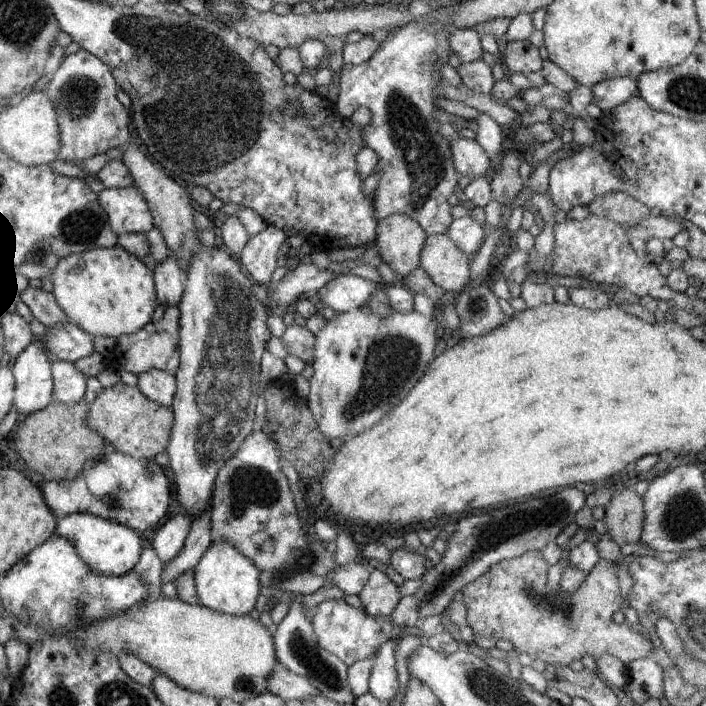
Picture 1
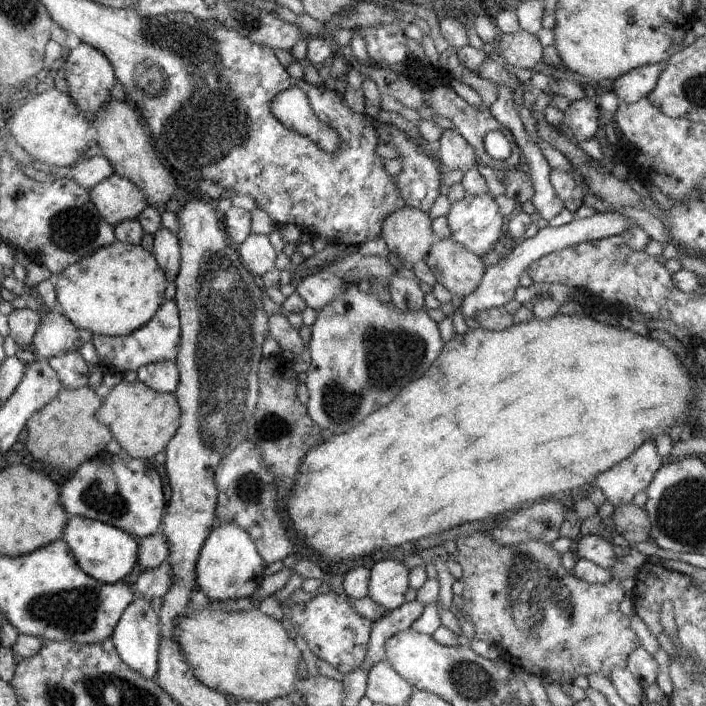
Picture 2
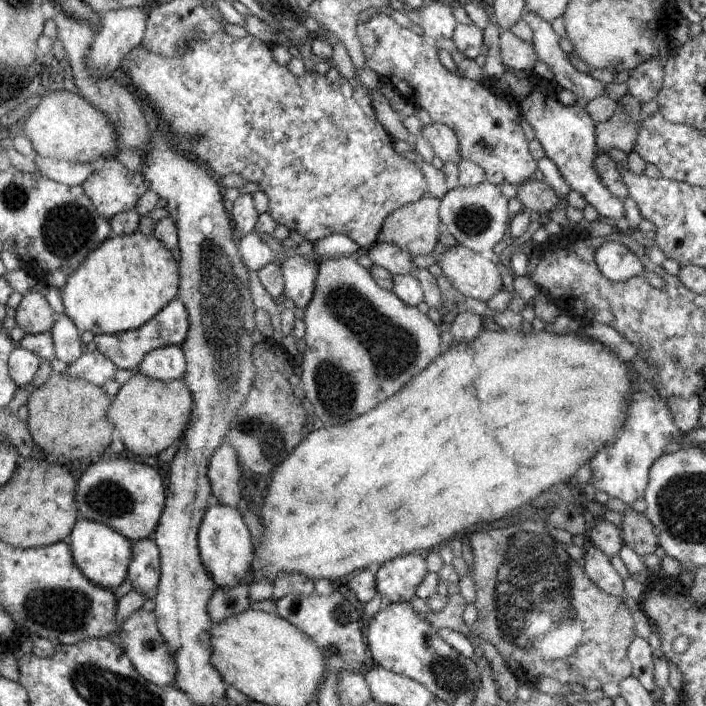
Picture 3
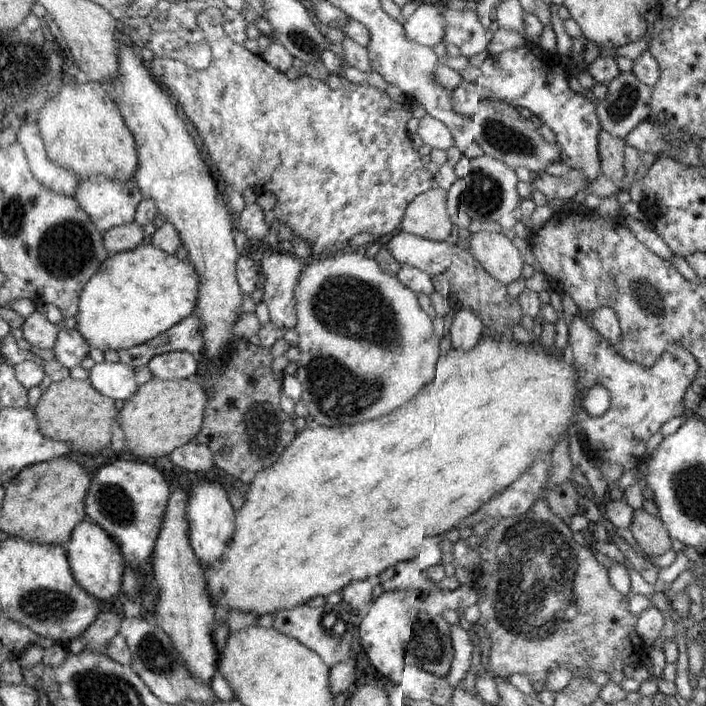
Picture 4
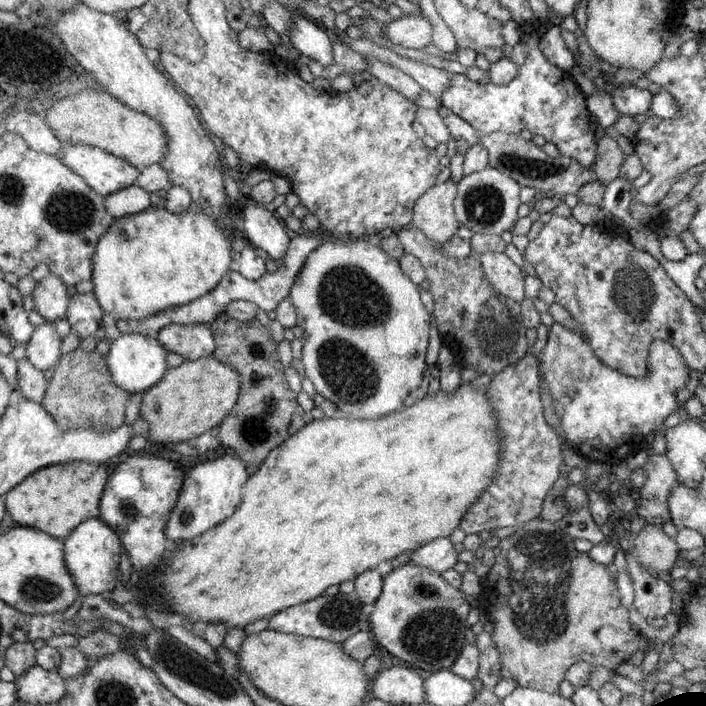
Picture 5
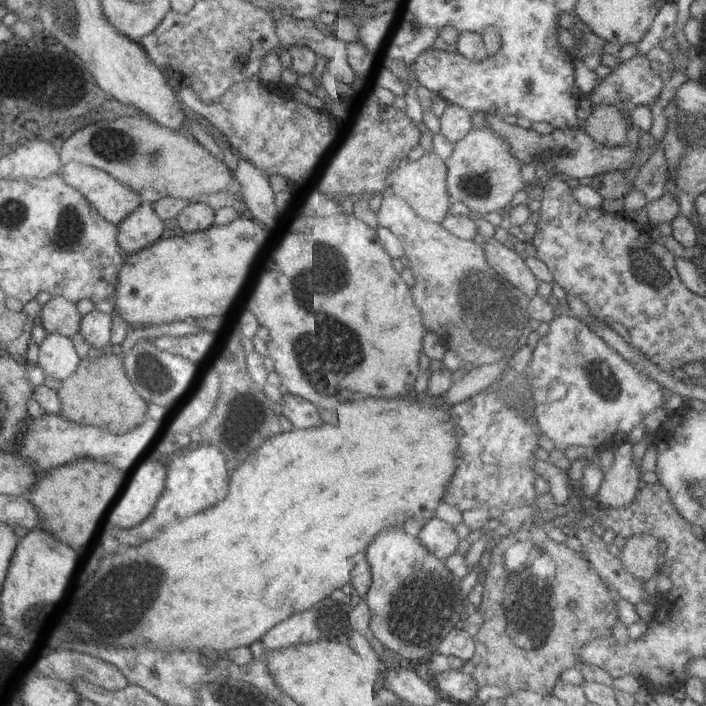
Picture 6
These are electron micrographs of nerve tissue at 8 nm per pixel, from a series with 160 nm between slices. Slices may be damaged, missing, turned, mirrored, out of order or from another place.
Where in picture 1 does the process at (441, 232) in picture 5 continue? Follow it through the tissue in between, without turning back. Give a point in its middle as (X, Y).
(400, 239)

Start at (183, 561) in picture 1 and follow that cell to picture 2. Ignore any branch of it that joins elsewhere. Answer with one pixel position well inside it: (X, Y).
(152, 584)

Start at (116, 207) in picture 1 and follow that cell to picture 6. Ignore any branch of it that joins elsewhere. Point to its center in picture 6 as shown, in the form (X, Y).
(113, 200)

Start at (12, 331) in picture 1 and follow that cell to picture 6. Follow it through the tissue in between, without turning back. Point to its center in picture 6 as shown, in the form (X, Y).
(59, 316)

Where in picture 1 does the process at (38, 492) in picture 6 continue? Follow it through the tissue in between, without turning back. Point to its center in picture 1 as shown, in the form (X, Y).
(13, 519)

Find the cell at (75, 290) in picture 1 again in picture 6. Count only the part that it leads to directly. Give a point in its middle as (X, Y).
(187, 278)

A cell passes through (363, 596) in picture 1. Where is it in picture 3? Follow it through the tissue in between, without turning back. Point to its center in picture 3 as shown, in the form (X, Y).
(398, 580)

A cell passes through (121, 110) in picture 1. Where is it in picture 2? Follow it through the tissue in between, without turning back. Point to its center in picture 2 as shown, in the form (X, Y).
(90, 74)

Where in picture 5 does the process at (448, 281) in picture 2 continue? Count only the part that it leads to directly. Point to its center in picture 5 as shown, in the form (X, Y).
(508, 279)

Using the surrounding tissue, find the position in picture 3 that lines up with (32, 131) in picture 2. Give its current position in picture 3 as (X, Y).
(32, 131)

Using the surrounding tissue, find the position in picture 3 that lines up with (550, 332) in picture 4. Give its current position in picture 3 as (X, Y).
(545, 347)

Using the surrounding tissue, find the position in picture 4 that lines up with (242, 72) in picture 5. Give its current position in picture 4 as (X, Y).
(247, 85)

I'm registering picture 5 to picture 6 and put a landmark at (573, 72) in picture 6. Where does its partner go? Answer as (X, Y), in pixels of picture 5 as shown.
(586, 96)

